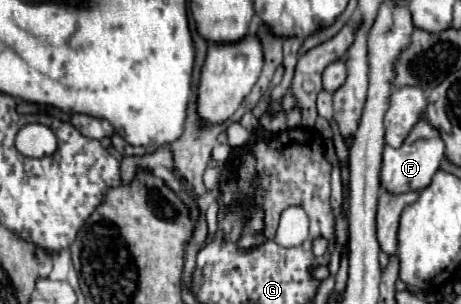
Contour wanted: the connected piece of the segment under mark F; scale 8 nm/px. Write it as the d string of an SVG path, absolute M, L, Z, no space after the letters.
M422 119L406 137L404 145L400 149L394 149L390 145L384 147L382 153L382 171L380 171L380 185L388 193L408 193L408 191L422 191L432 183L434 173L440 167L440 161L444 157L444 143L440 139L440 133Z

